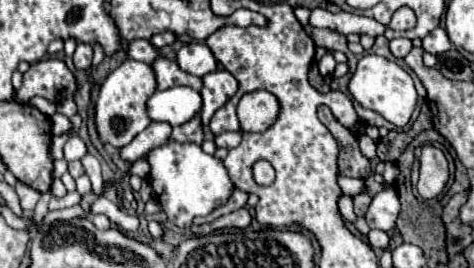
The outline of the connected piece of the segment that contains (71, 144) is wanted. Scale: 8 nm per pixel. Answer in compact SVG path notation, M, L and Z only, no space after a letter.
M77 135L67 141L64 146L64 158L70 160L80 160L87 153L85 143Z

